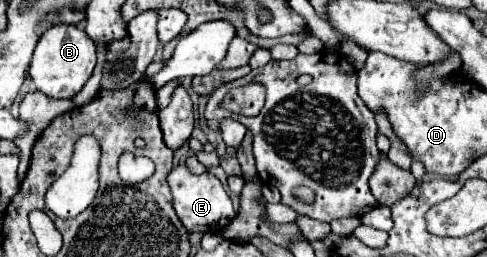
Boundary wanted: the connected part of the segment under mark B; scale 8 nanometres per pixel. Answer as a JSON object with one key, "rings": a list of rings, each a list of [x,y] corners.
{"rings":[[[52,25],[46,29],[34,49],[34,57],[30,63],[30,77],[38,91],[52,99],[72,99],[84,83],[92,77],[96,67],[96,45],[76,25]]]}

